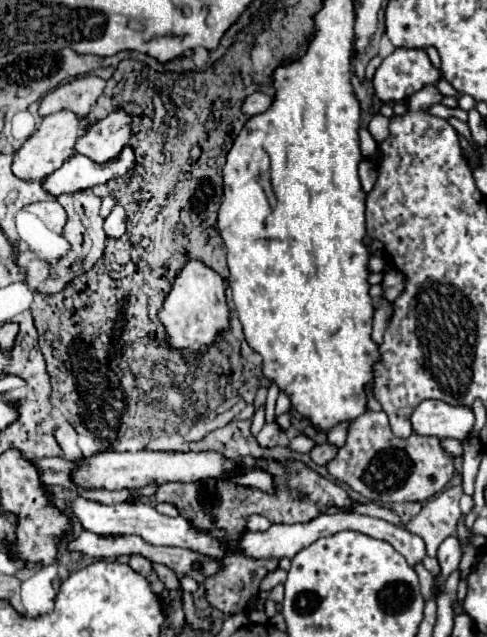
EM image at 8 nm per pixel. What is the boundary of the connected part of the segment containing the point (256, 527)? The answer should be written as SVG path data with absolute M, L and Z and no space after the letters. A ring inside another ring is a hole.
M254 514L254 516L246 518L246 528L252 530L252 532L264 532L264 530L270 528L270 520L266 520L264 516Z

